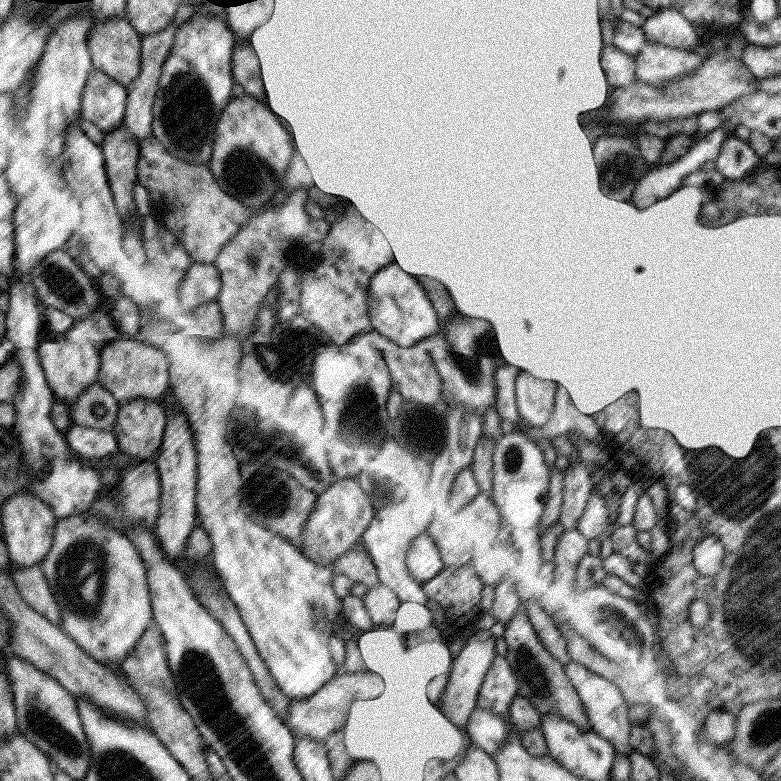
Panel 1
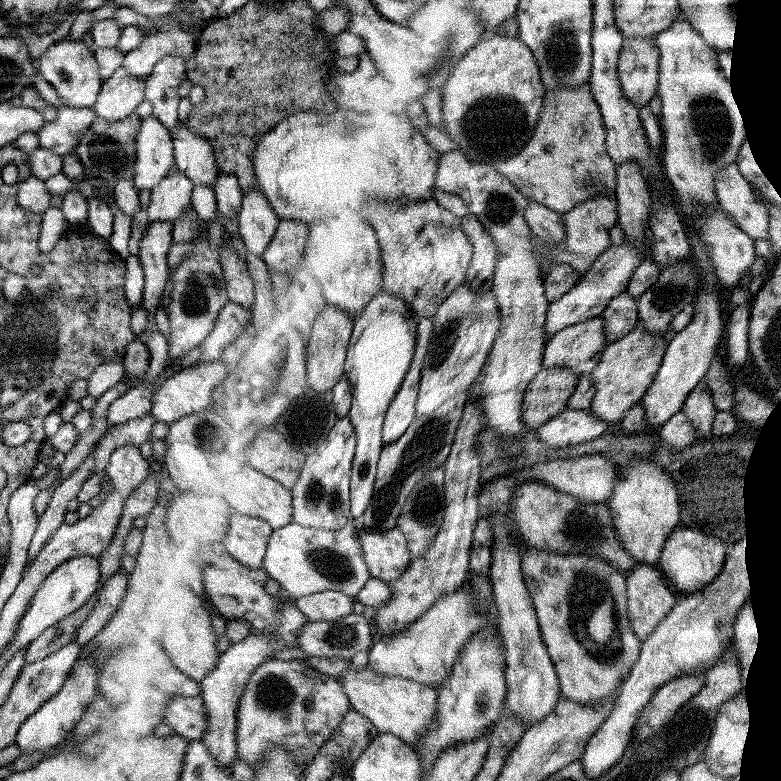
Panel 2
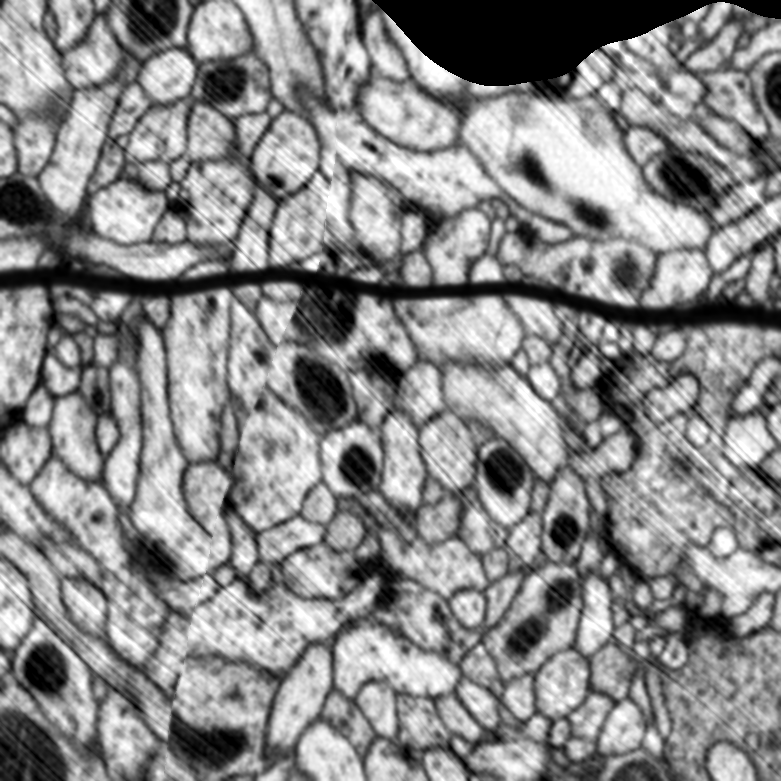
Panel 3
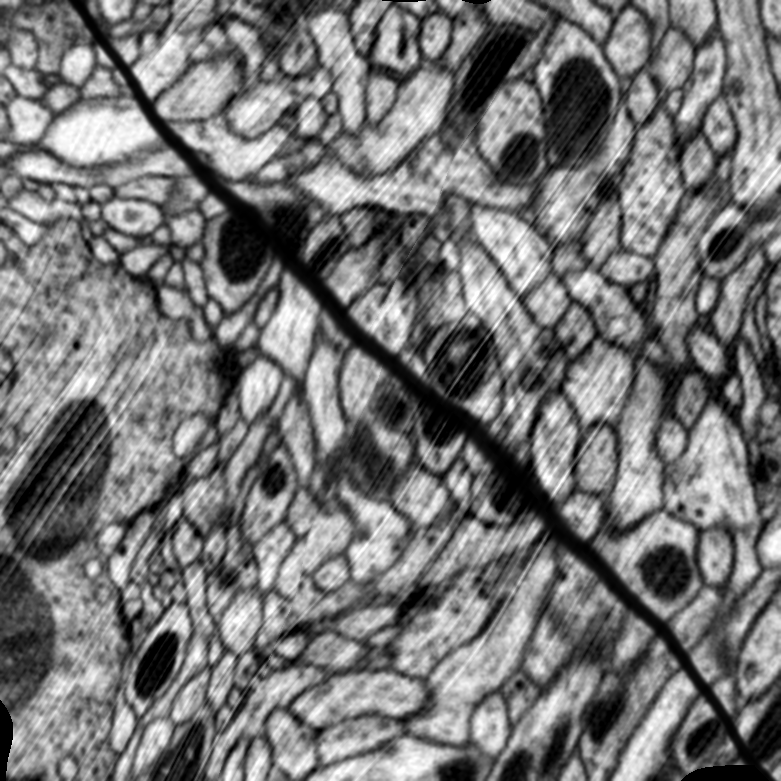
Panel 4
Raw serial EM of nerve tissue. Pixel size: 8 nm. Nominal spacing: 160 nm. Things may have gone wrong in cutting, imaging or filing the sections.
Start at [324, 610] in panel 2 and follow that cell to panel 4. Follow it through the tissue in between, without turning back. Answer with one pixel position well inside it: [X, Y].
[360, 624]

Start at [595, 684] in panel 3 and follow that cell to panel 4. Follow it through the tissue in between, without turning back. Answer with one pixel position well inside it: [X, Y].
[195, 659]

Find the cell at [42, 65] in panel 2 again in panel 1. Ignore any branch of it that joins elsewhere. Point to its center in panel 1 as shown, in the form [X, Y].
[655, 64]

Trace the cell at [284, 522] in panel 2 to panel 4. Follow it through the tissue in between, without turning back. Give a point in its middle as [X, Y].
[274, 549]

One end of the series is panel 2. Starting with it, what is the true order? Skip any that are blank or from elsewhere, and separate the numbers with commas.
2, 1, 4, 3

